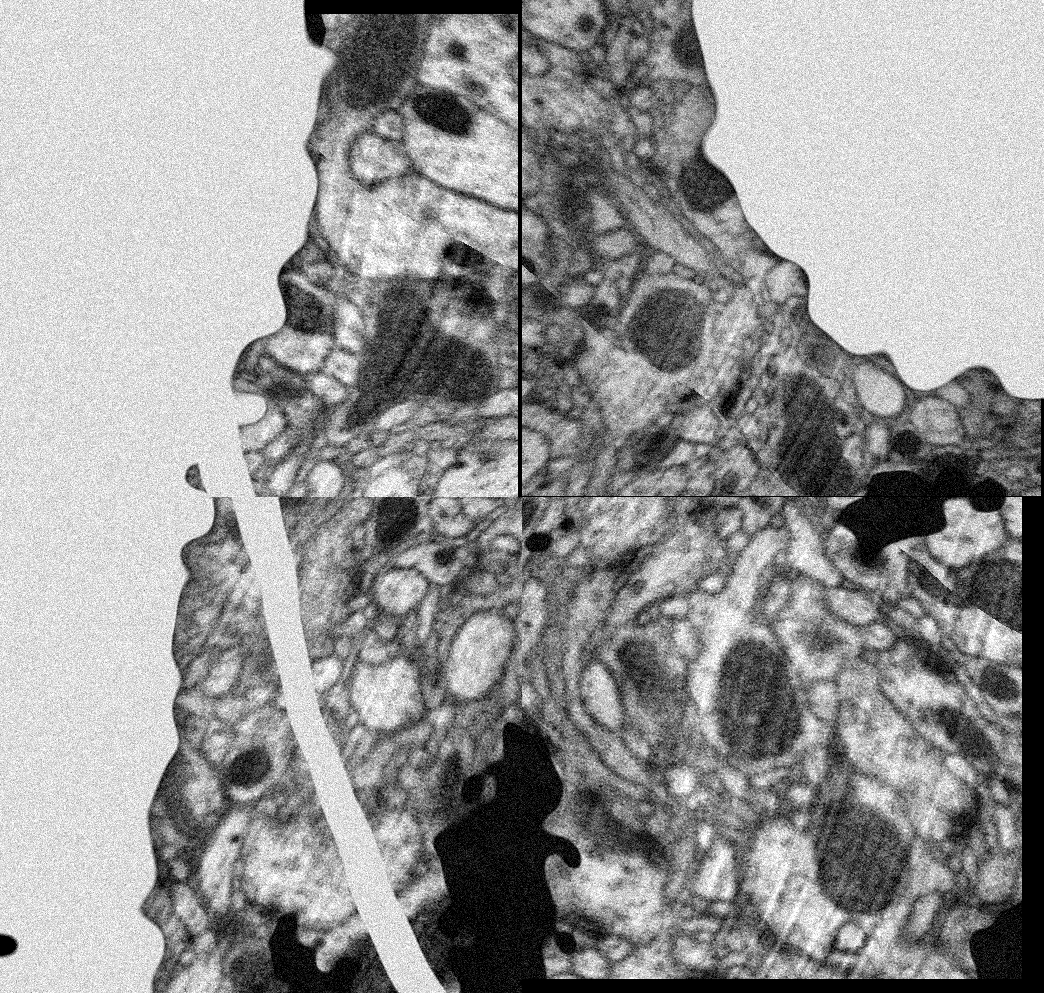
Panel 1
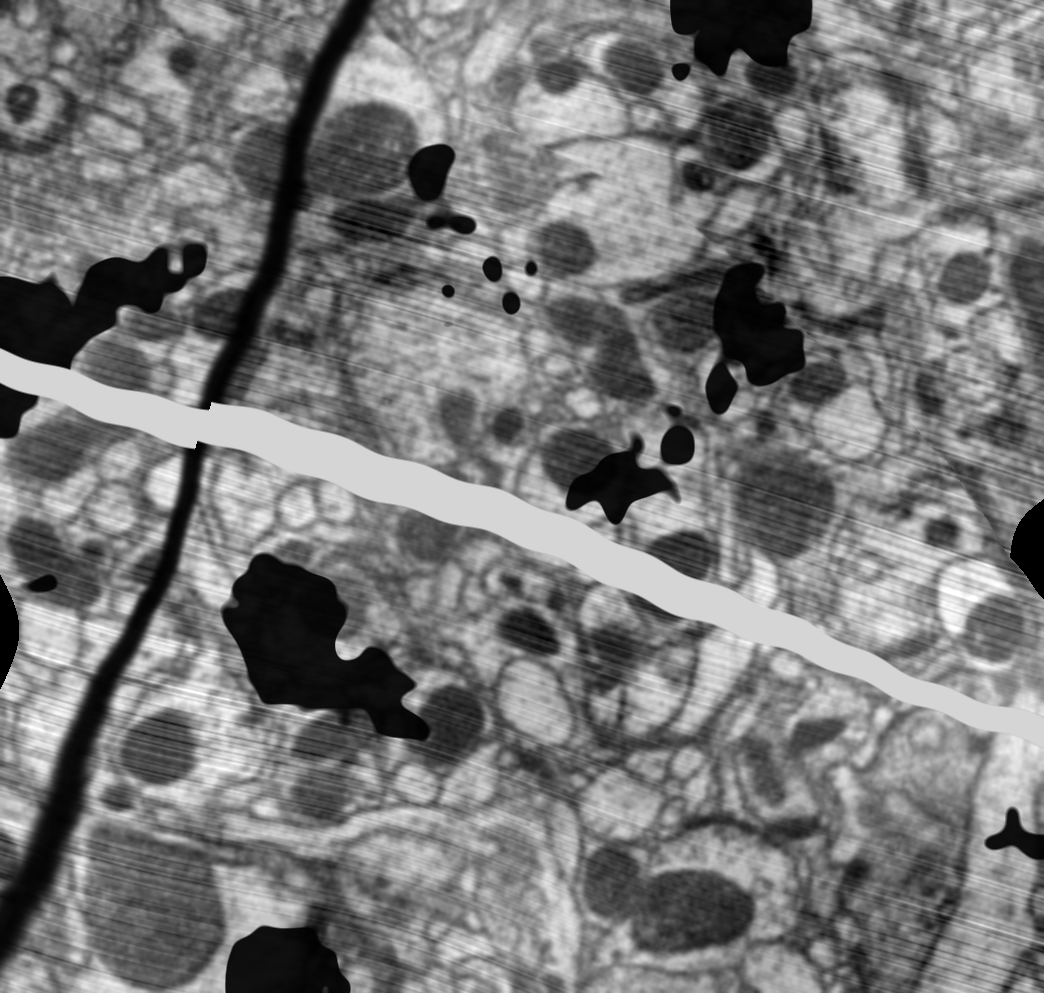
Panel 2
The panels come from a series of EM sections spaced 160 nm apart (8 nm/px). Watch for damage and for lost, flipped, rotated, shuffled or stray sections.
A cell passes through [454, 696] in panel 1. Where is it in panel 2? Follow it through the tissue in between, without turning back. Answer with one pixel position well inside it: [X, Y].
[529, 697]

